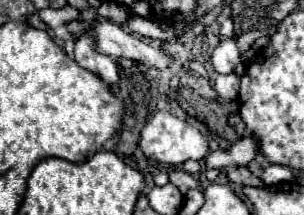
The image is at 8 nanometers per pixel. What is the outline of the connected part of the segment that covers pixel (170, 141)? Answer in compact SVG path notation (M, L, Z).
M156 111L154 115L150 115L146 125L142 127L138 147L142 149L142 153L148 159L164 163L164 165L170 165L170 167L182 165L188 159L200 161L200 159L204 159L208 155L208 143L204 139L204 135L196 127L192 127L188 121L178 119L170 111Z

